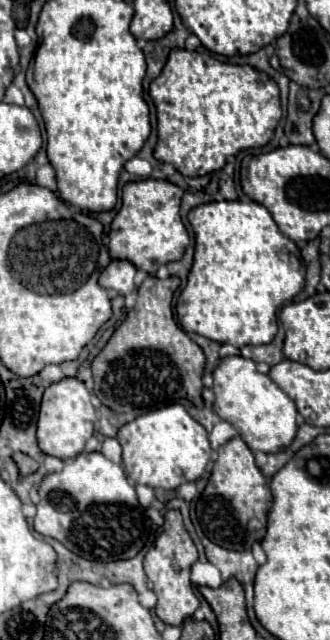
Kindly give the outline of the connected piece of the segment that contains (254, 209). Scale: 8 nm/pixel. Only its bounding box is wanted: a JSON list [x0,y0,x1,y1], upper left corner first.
[176,200,304,348]

